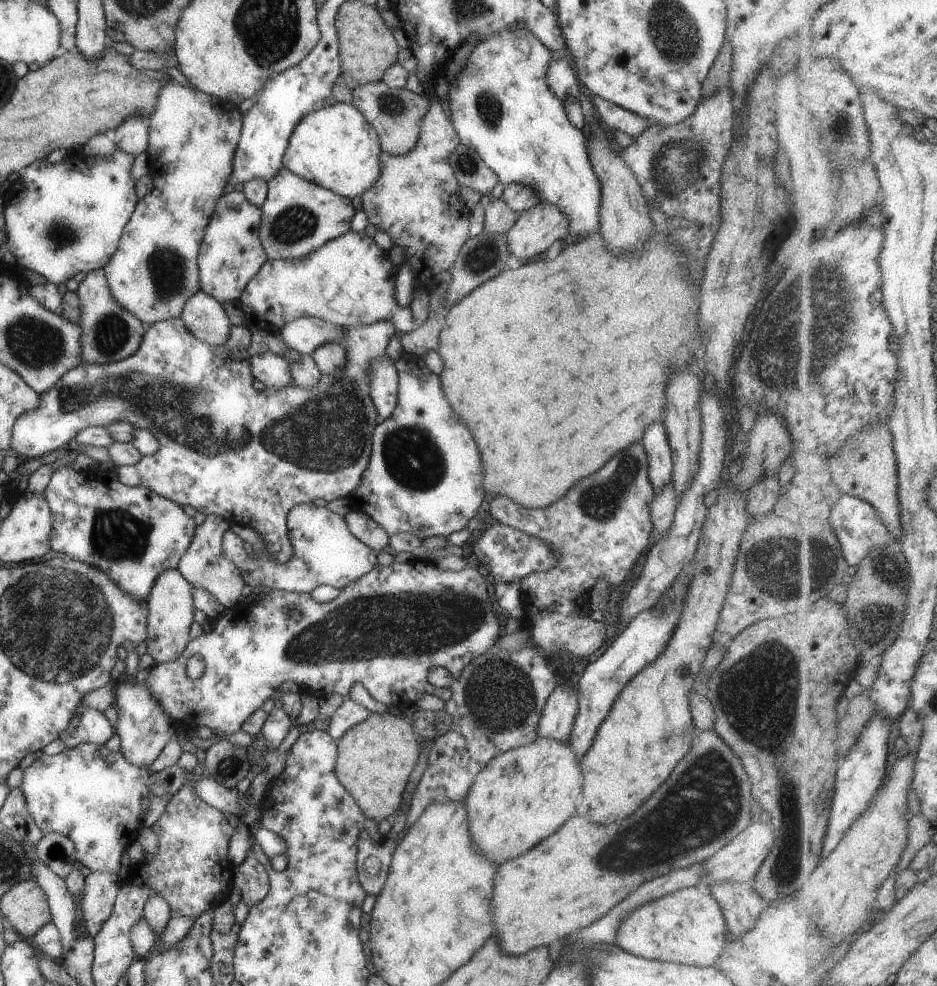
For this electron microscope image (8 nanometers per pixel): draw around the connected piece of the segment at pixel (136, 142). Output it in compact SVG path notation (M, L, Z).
M131 115L114 128L114 145L123 152L137 155L145 152L148 143L147 118Z

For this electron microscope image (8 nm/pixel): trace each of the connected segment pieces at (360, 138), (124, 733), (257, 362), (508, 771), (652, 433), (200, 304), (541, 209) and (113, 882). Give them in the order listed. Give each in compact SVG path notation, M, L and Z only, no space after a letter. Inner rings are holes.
M335 101L305 114L292 128L282 166L334 195L351 199L363 194L377 180L380 152L377 133L363 115L351 103Z
M120 678L114 682L114 686L113 705L118 712L114 733L119 736L120 740L118 751L133 766L149 766L159 756L159 752L169 742L169 739L178 733L179 726L174 724L172 718L169 718L160 704L152 698L143 681Z
M264 352L249 356L250 371L265 389L279 390L291 384L290 368L281 355Z
M535 737L533 742L513 747L494 756L476 775L464 798L467 812L467 830L476 851L499 866L527 852L537 842L555 832L571 815L582 789L583 771L580 759L573 754L568 743L550 738Z
M655 422L646 426L639 441L647 455L648 479L654 494L658 495L671 482L672 477L671 451L662 423Z
M195 291L185 301L179 318L197 340L214 347L224 346L231 323L221 303L208 294Z
M539 201L537 204L531 205L529 208L522 210L519 213L519 218L509 227L509 230L506 232L505 238L507 243L508 251L510 255L516 256L521 260L521 262L527 261L527 258L531 260L531 256L539 254L546 250L552 242L555 240L568 239L568 218L565 216L556 206L552 204Z
M91 871L84 878L80 907L86 930L90 934L91 938L97 934L97 931L101 928L103 921L107 920L107 917L111 914L114 898L120 885L121 880L118 875L106 872Z

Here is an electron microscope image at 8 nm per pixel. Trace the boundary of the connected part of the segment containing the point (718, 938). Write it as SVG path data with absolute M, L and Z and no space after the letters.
M699 886L685 887L647 901L627 913L616 928L615 944L624 951L644 959L694 967L711 967L715 965L715 959L718 958L719 952L723 950L723 944L726 943L725 930L722 910L708 890L701 889Z

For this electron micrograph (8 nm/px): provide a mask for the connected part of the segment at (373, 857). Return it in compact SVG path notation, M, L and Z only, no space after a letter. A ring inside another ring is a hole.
M408 810L399 812L397 815L395 812L391 816L393 824L381 842L371 843L365 837L360 838L356 852L356 870L358 881L366 894L377 896L386 882L393 849L396 847L396 836L404 827L407 812Z

